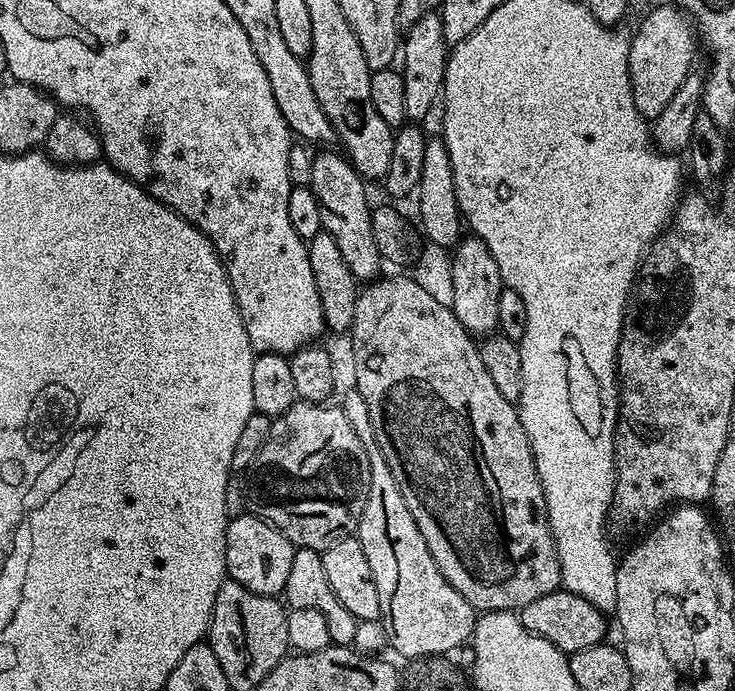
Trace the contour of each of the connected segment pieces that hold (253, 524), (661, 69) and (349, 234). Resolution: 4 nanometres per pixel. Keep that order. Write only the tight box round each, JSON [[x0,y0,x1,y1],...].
[[226,514,296,597],[628,4,698,122],[310,150,382,282]]

